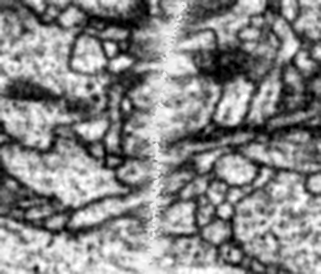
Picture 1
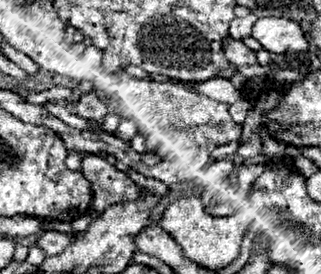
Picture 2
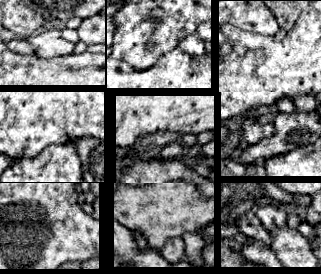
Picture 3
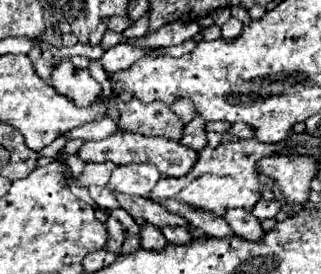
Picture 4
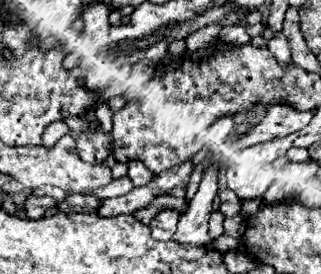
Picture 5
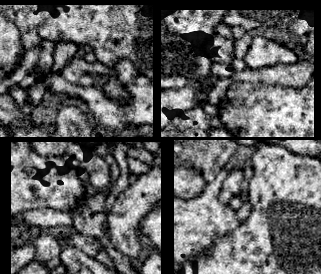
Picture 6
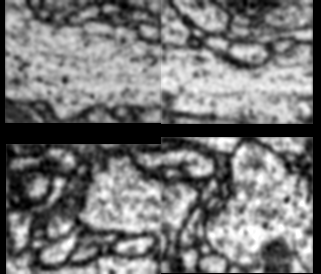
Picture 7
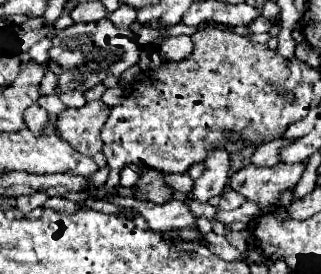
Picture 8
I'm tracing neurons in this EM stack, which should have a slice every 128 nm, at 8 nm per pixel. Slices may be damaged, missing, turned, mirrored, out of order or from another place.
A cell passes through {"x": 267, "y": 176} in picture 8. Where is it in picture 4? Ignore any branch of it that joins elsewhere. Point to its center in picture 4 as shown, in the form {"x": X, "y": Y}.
{"x": 98, "y": 174}

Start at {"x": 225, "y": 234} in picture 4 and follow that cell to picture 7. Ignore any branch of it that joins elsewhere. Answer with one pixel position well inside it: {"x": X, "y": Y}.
{"x": 84, "y": 255}

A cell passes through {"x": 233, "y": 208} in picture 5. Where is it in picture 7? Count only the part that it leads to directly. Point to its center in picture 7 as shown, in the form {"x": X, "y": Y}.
{"x": 210, "y": 187}

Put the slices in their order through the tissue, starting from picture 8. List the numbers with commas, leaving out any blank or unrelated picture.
8, 5, 1, 4, 7, 3, 6, 2

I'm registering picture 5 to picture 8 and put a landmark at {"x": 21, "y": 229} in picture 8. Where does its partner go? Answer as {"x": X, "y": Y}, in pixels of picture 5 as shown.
{"x": 25, "y": 231}

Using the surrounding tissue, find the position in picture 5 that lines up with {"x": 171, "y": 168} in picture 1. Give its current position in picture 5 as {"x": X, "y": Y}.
{"x": 181, "y": 180}

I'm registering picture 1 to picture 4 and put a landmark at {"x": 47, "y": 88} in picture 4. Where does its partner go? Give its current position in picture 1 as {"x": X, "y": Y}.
{"x": 271, "y": 82}

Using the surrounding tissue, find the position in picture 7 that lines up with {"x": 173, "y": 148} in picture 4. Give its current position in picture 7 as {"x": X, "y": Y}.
{"x": 149, "y": 152}

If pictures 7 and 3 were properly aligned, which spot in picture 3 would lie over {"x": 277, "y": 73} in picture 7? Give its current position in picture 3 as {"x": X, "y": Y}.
{"x": 32, "y": 75}

